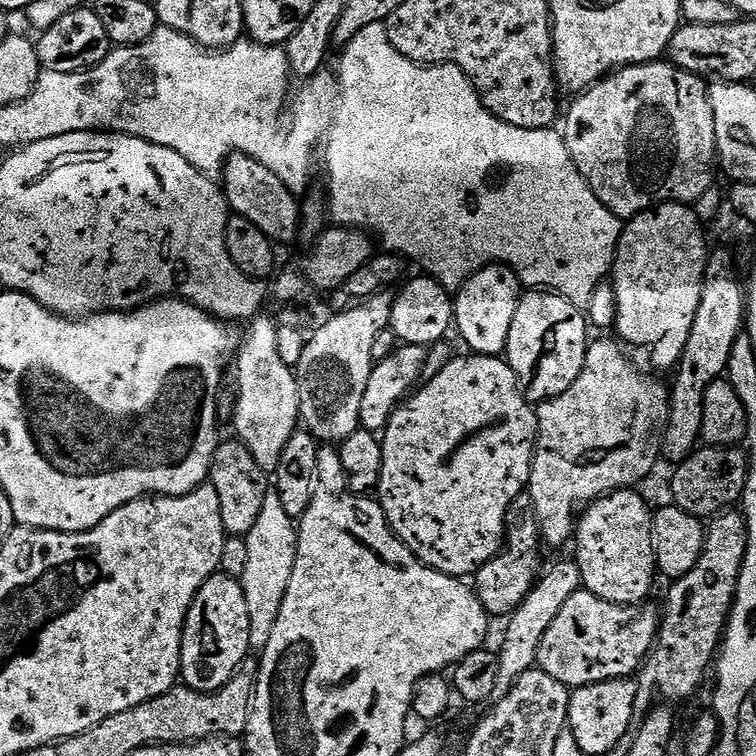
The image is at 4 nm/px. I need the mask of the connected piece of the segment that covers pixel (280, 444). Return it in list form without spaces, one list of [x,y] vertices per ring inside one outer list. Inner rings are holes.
[[[267,314],[255,317],[247,325],[248,337],[245,335],[241,339],[234,356],[236,392],[230,424],[236,427],[235,439],[250,450],[254,462],[258,462],[265,474],[275,473],[282,450],[286,450],[286,442],[290,442],[301,423],[298,382],[293,368],[286,366],[278,355],[277,327],[277,321],[272,321]]]

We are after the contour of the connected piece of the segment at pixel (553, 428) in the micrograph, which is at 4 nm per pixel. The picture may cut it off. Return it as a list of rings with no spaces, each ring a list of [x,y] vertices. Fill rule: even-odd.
[[[593,339],[586,350],[582,374],[578,374],[574,386],[566,394],[536,408],[536,455],[532,457],[526,495],[534,502],[540,534],[547,547],[549,544],[560,548],[567,540],[569,543],[581,509],[610,492],[640,486],[636,484],[642,483],[662,460],[660,442],[664,421],[668,419],[669,389],[640,372],[632,372],[631,362],[620,353],[621,345],[612,340]]]

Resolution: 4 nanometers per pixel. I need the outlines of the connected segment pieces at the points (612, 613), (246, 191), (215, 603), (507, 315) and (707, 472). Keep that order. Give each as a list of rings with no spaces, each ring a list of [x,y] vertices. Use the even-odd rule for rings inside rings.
[[[586,591],[575,592],[558,610],[558,618],[550,622],[550,630],[542,634],[542,642],[538,646],[536,663],[550,678],[558,678],[570,690],[601,684],[607,680],[622,680],[632,678],[639,673],[647,661],[648,653],[652,651],[656,637],[660,631],[662,612],[652,602],[642,604],[611,604],[602,598]]]
[[[231,152],[224,163],[222,173],[222,191],[228,200],[229,209],[235,215],[247,218],[272,239],[273,244],[283,246],[292,244],[302,232],[302,204],[297,193],[291,192],[284,185],[282,178],[270,170],[270,166],[262,166],[254,158],[241,152]]]
[[[223,574],[212,576],[198,590],[194,602],[188,611],[184,623],[184,637],[182,638],[182,654],[180,655],[180,674],[183,683],[196,692],[218,692],[230,678],[240,671],[240,663],[249,659],[250,649],[250,613],[246,611],[246,594],[239,580]]]
[[[487,264],[465,282],[454,296],[454,328],[478,356],[503,357],[508,347],[510,322],[522,295],[522,285],[507,264]]]
[[[700,446],[691,456],[679,461],[675,468],[676,473],[672,476],[671,503],[686,510],[686,514],[715,518],[741,503],[748,473],[748,454],[743,447]]]

